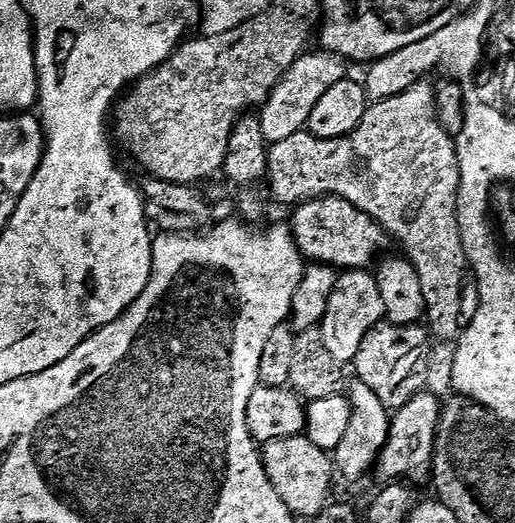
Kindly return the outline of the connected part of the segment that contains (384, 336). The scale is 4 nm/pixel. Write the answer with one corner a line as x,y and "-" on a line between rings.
419,323
375,325
361,341
361,347
353,362
354,376
361,383
365,383
365,387
369,387
369,391
373,391
373,395
377,395
377,399
381,399
381,403
386,405
388,410
398,411
424,388
419,376
426,371
427,356
431,353
427,339
429,340
428,330

